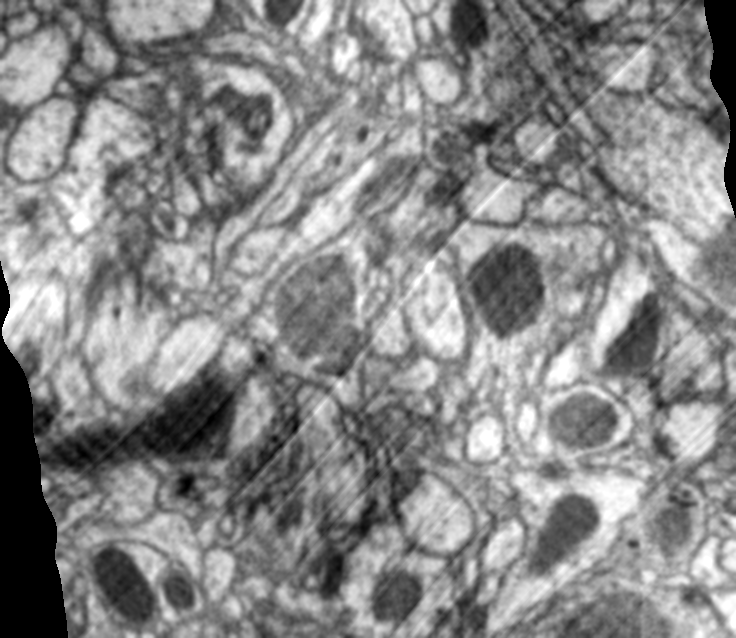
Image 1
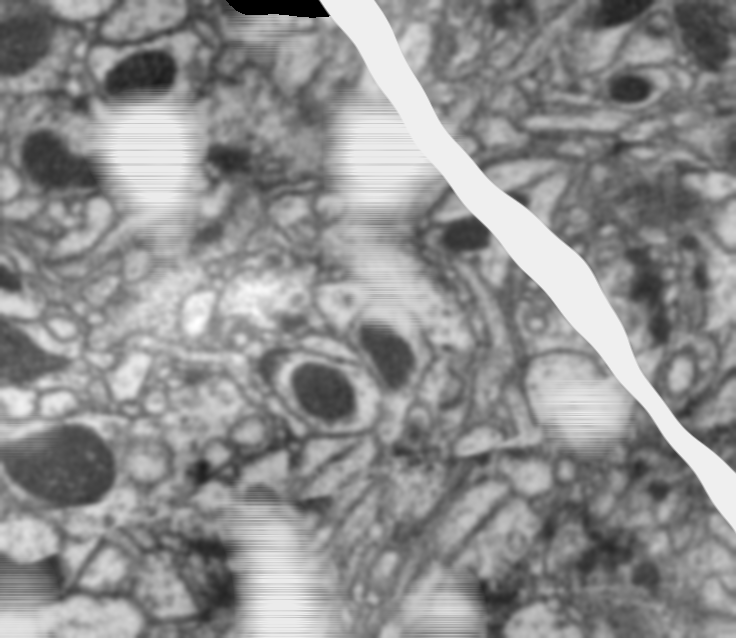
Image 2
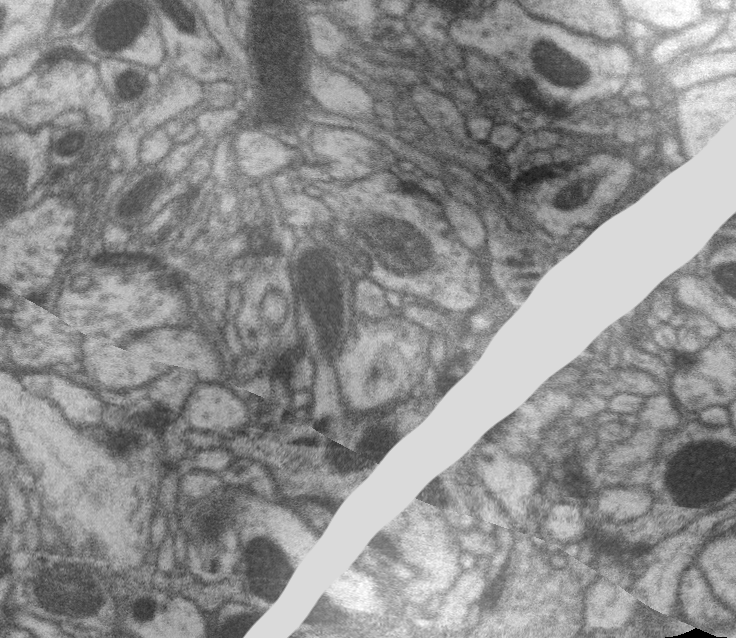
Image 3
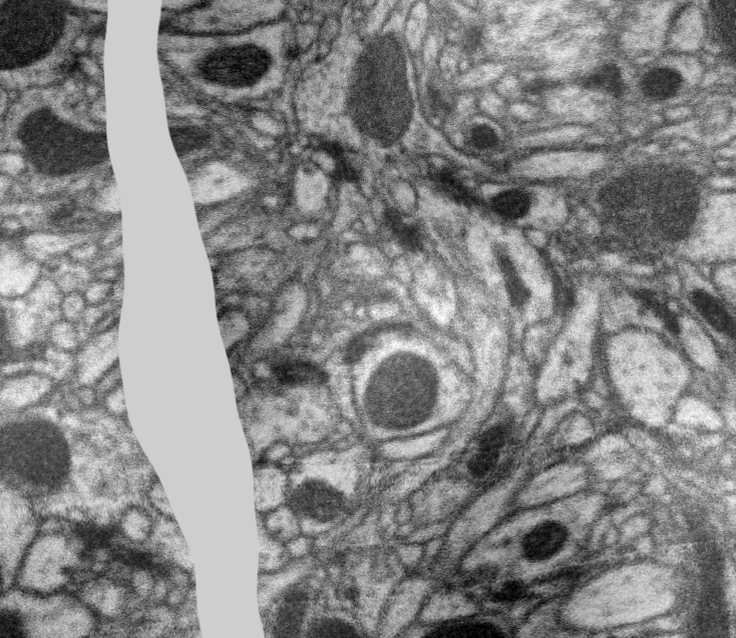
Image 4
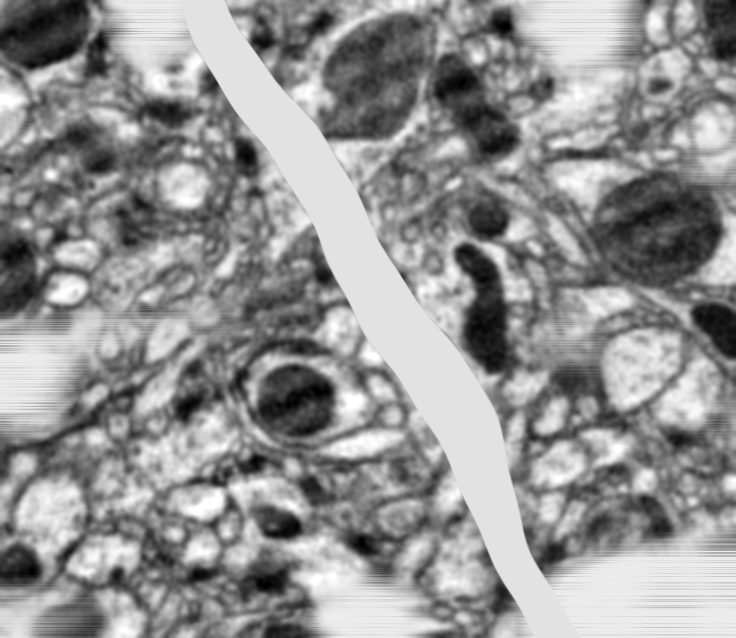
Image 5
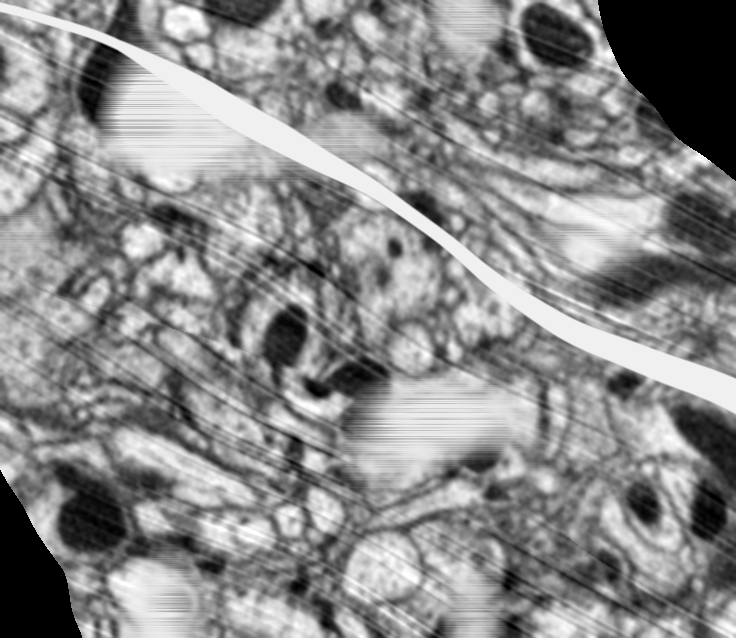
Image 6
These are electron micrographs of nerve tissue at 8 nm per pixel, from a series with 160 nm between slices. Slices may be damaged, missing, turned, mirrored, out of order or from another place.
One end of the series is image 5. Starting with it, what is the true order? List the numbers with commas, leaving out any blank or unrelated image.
5, 4, 2, 6, 3, 1

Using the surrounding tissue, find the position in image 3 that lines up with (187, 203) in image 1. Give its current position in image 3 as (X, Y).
(497, 140)

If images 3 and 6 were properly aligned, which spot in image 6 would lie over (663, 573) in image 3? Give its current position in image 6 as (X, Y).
(29, 145)

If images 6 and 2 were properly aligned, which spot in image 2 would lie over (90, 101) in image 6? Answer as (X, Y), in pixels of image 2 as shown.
(58, 502)

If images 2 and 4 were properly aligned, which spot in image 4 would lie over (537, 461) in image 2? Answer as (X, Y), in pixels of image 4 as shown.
(591, 453)

